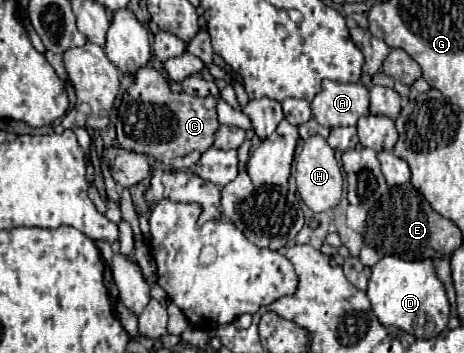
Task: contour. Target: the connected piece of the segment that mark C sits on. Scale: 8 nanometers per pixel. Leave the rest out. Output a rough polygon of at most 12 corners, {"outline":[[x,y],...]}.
{"outline":[[143,67],[117,141],[167,169],[213,145],[217,97],[175,95]]}

